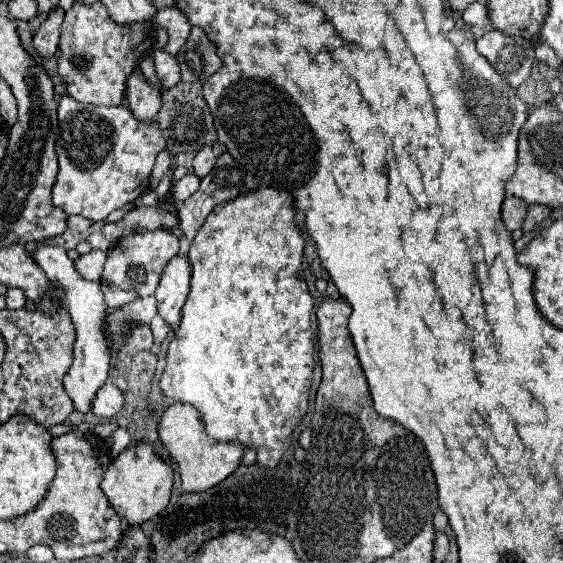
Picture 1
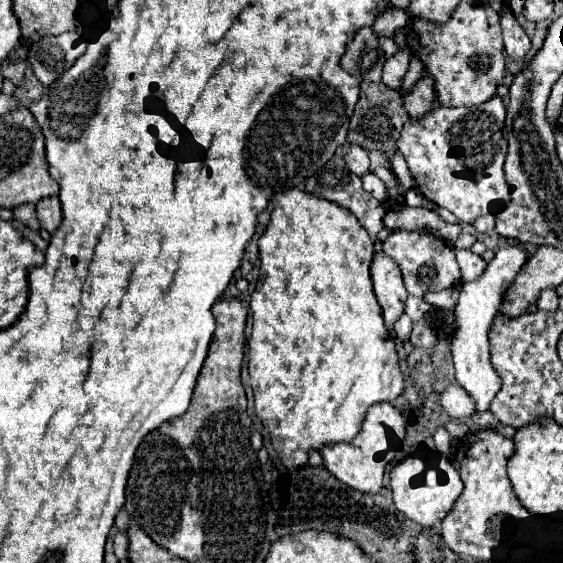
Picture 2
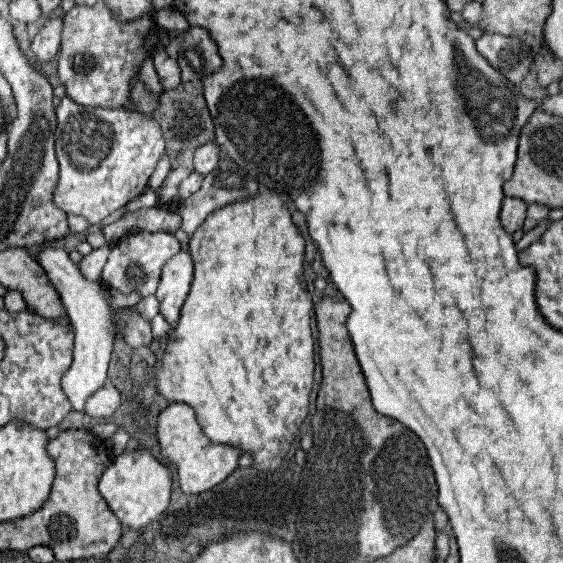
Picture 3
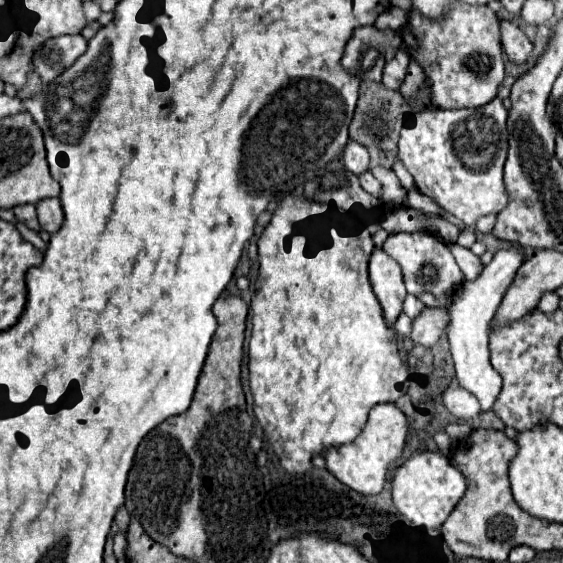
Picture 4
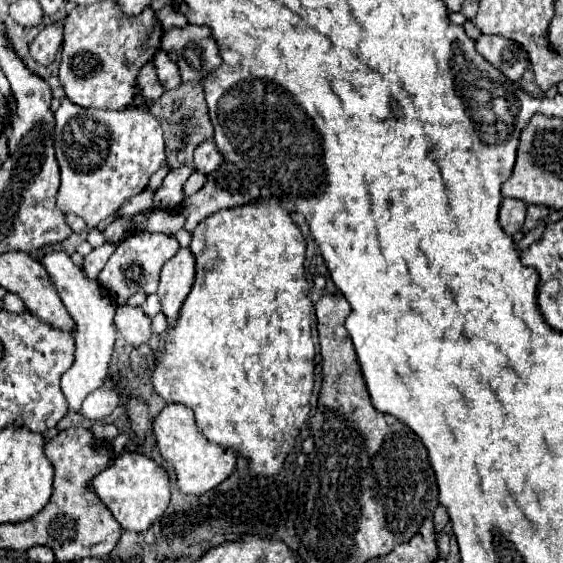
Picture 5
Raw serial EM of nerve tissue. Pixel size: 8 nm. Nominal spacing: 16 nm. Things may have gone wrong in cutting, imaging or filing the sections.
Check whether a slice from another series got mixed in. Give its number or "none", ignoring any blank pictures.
none

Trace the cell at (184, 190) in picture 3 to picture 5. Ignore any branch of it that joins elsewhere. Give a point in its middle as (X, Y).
(196, 181)

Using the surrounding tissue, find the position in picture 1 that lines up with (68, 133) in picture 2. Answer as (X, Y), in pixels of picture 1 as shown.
(494, 133)

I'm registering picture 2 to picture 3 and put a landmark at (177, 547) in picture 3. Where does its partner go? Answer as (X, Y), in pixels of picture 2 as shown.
(385, 547)

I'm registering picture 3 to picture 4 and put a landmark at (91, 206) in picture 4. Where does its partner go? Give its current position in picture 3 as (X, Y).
(471, 206)

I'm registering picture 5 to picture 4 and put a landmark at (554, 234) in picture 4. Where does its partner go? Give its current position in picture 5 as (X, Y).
(8, 234)

